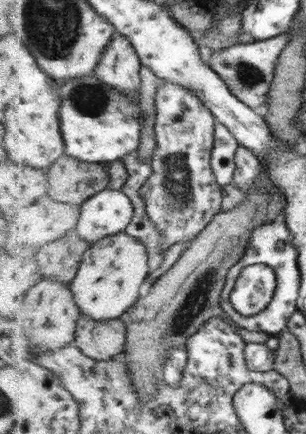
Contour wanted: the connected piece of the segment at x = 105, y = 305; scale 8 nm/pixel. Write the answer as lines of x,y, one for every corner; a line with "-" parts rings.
118,232
91,244
72,283
80,311
99,322
106,322
121,318
132,310
140,299
140,287
150,275
148,255
147,245
126,232

